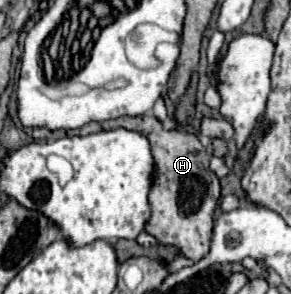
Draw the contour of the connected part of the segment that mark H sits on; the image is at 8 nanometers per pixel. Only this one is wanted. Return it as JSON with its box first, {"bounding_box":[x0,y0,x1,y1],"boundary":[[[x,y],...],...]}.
{"bounding_box":[64,116,220,262],"boundary":[[[120,116],[114,120],[104,120],[104,122],[90,122],[78,130],[68,130],[64,134],[68,136],[84,136],[100,130],[112,130],[112,128],[128,128],[128,130],[138,130],[150,140],[154,162],[156,162],[156,172],[154,172],[154,182],[150,188],[150,206],[152,206],[152,216],[150,222],[146,224],[146,232],[150,232],[154,238],[158,238],[160,244],[164,246],[174,246],[180,256],[196,262],[206,254],[210,248],[210,234],[212,234],[212,222],[214,222],[214,210],[220,200],[220,182],[214,172],[208,168],[208,156],[206,150],[202,148],[200,140],[196,134],[184,132],[184,130],[164,130],[162,122],[152,116]]]}

